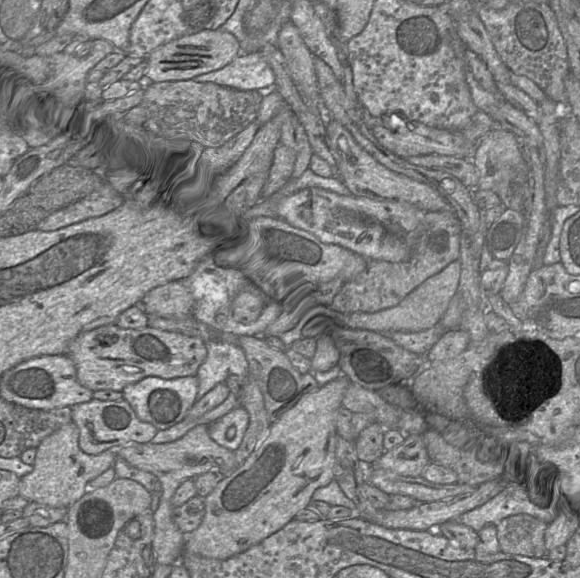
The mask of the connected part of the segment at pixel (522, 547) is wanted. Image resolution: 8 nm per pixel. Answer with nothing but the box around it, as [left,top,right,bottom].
[496,515,547,558]

